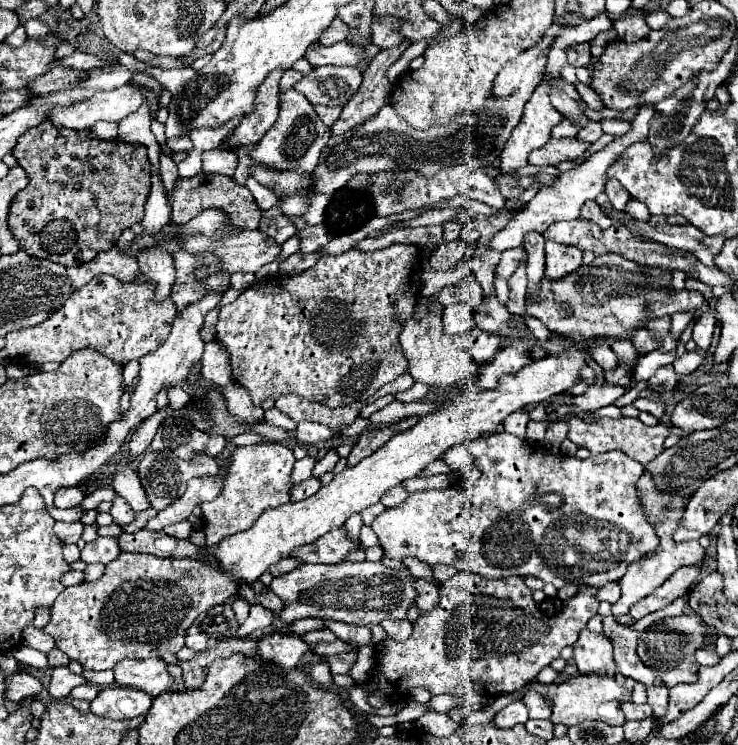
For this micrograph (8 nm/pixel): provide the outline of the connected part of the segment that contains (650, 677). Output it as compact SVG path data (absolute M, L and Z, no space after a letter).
M612 615L603 617L602 622L603 633L611 634L607 637L613 645L613 657L614 661L616 661L616 667L620 669L620 673L626 675L626 677L632 677L634 681L640 681L642 685L662 685L660 677L656 677L652 673L652 669L648 669L640 661L640 657L636 655L638 633L622 631L622 627L616 623Z

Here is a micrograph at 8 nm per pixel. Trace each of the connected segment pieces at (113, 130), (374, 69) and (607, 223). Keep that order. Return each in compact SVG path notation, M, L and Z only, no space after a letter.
M100 121L90 129L90 137L98 139L98 141L112 141L118 137L118 123Z
M404 41L396 49L380 53L380 57L376 57L376 61L368 65L368 69L364 71L364 83L360 85L360 93L356 93L356 97L352 97L352 101L344 105L340 119L330 127L332 135L342 135L352 127L362 125L380 111L380 107L388 101L388 91L392 89L386 79L386 69L404 53L408 45L410 43Z
M585 202L581 210L581 217L594 221L602 229L607 229L612 225L612 220L604 215L596 202Z

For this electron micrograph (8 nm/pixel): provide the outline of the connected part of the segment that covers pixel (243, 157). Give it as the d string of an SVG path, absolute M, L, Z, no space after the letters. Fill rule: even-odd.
M238 147L238 149L236 149L236 153L238 153L238 169L236 169L236 173L234 173L234 179L236 179L236 183L240 183L240 185L244 185L246 177L250 175L250 167L252 167L252 165L258 165L258 163L248 161L248 149L252 149L252 147Z

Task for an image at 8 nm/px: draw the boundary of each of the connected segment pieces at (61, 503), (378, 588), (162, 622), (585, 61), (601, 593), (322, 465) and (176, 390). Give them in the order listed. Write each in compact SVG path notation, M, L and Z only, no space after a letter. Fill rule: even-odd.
M68 487L68 489L60 489L60 493L56 493L54 505L58 509L70 509L70 507L80 505L82 499L84 499L84 493L78 487Z
M336 563L336 565L302 565L286 575L274 577L270 583L270 589L284 601L284 607L280 611L280 619L284 623L294 623L296 619L304 617L320 617L320 619L332 619L332 621L344 621L354 625L370 625L380 623L382 619L406 619L406 609L414 603L416 591L410 581L410 571L394 571L384 567L382 563Z
M572 345L562 355L550 355L550 357L536 359L536 361L532 361L532 365L526 365L518 373L510 373L492 391L476 391L476 393L466 393L466 395L456 397L454 401L450 401L442 409L438 409L436 413L422 417L410 431L392 437L386 445L382 445L370 457L362 459L358 465L346 467L342 473L334 475L334 479L328 485L324 485L318 493L314 493L312 497L298 501L298 503L286 503L282 507L266 509L248 531L230 535L224 541L220 541L218 545L204 547L206 553L216 559L214 565L210 561L190 559L190 557L188 559L186 557L184 559L180 559L180 557L166 559L166 557L156 557L156 555L120 553L120 557L116 561L106 565L106 573L98 581L92 581L92 583L84 581L80 585L66 587L54 601L54 605L50 609L50 623L42 631L46 635L52 635L56 641L56 647L60 651L64 651L72 661L78 661L84 669L94 669L94 671L112 669L116 663L120 663L124 659L164 657L166 653L176 655L184 647L184 635L186 635L186 629L192 625L192 621L206 609L210 609L214 605L222 605L222 603L226 603L228 597L236 595L240 581L252 583L252 581L260 579L260 575L266 569L270 569L278 561L290 557L292 551L296 551L298 547L310 545L312 541L326 535L328 531L342 527L350 515L360 513L362 509L366 509L370 505L376 505L388 489L402 483L404 479L416 477L428 463L436 461L452 445L470 443L476 437L480 437L482 433L494 433L496 427L510 413L514 413L518 409L526 409L528 405L544 403L544 401L548 401L550 395L558 395L562 391L572 389L574 385L578 385L582 381L580 369L586 367L586 359L590 359L590 349Z
M580 43L568 49L568 63L572 67L590 67L592 63L592 53L590 53L590 45L588 43Z
M608 583L608 585L600 587L598 589L598 599L608 601L608 603L616 603L620 599L620 585L618 583Z
M332 449L332 451L328 451L322 459L318 459L318 463L316 463L316 467L314 467L314 471L312 471L312 477L316 477L316 479L320 479L324 473L328 473L328 471L332 471L334 469L334 465L338 463L338 453Z
M168 387L168 405L166 407L170 407L170 409L174 409L174 411L178 411L178 409L184 409L188 403L190 403L190 393L188 391L184 391L182 387Z

